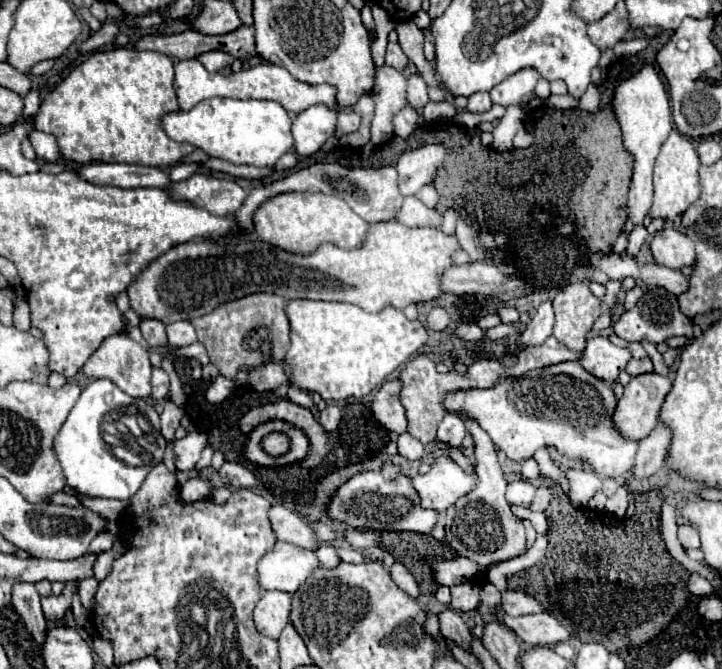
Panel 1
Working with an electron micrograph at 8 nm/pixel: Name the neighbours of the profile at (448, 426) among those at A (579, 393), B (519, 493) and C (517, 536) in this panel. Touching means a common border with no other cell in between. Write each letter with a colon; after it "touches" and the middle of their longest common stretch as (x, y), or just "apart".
A: touches (454, 412)
B: apart
C: touches (463, 424)

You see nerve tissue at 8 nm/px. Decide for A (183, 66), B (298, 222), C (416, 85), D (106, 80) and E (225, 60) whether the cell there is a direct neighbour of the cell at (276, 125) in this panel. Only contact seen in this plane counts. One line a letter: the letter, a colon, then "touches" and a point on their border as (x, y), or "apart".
A: touches (240, 98)
B: apart
C: apart
D: touches (168, 135)
E: apart

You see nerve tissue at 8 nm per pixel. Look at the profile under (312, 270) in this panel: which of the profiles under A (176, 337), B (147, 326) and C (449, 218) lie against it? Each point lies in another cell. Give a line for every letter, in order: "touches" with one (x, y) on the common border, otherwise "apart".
A: touches (178, 321)
B: touches (155, 319)
C: touches (445, 234)

